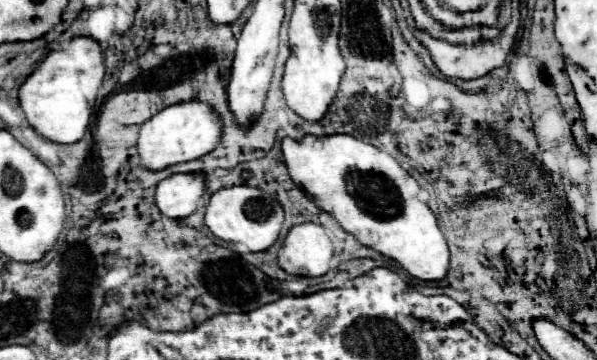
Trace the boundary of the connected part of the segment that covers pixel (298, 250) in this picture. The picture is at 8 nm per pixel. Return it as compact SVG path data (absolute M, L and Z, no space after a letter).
M295 225L279 249L279 267L289 275L319 277L331 269L333 245L321 225Z

